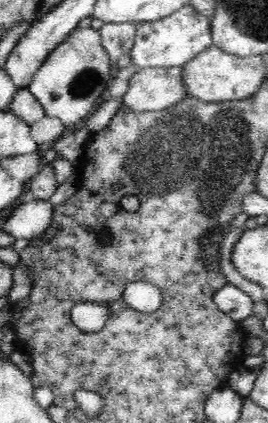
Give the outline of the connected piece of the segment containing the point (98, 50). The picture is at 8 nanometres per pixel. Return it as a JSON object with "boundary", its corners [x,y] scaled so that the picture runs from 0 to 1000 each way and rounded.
{"boundary":[[[351,66],[276,71],[179,132],[127,177],[101,213],[142,234],[172,274],[220,279],[243,296],[272,296],[336,270],[358,236],[410,203],[410,130],[388,116]]]}

